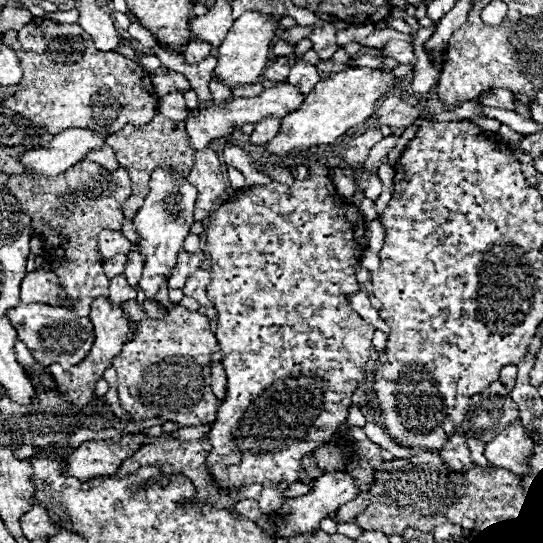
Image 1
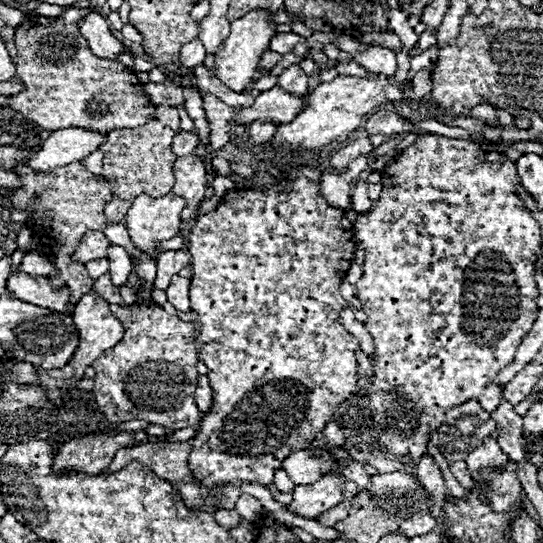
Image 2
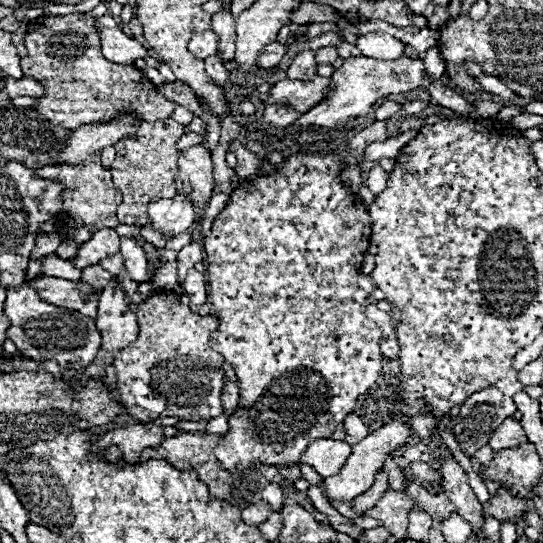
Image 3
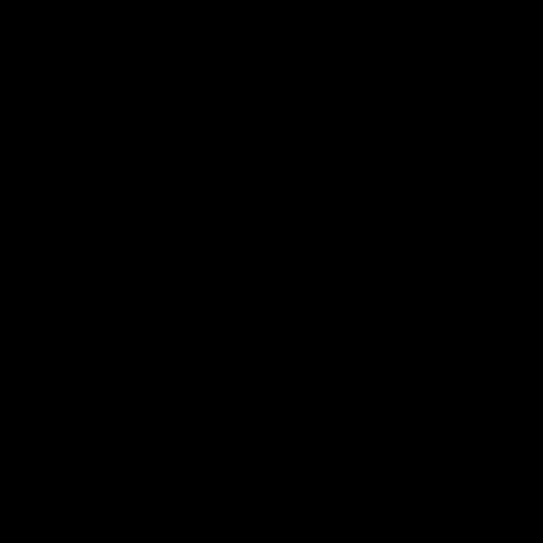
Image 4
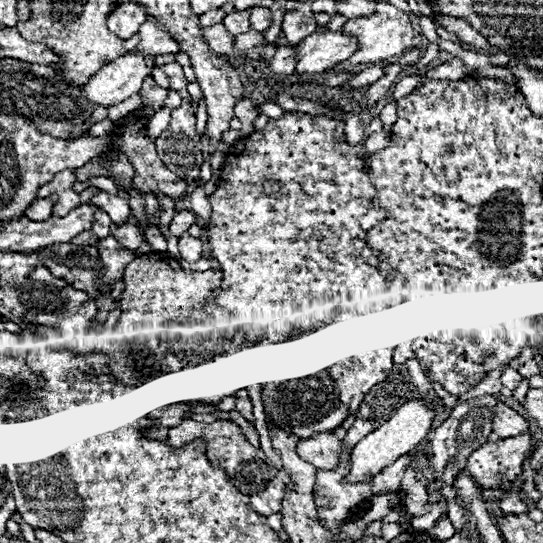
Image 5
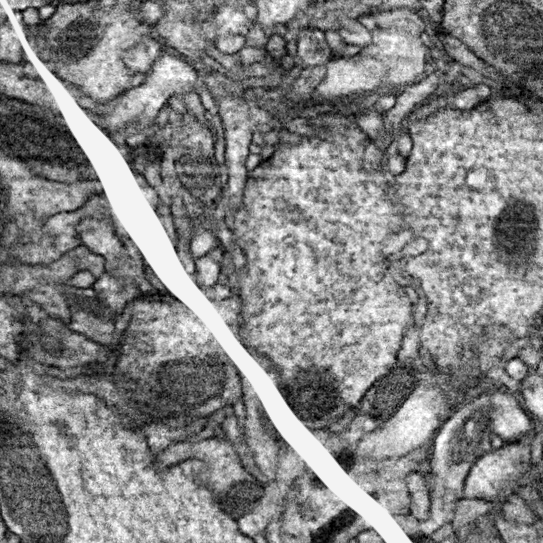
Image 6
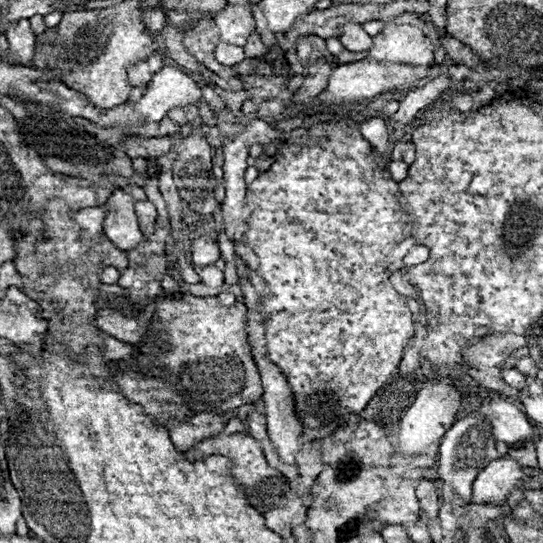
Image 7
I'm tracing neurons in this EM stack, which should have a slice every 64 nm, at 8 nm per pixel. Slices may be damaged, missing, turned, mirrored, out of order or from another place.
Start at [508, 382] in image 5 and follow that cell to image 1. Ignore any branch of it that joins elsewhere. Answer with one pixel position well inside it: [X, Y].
[508, 376]

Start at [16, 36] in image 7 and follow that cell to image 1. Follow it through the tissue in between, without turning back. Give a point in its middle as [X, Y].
[0, 69]

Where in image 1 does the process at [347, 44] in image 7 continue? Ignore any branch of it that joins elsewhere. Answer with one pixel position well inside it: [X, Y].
[403, 52]

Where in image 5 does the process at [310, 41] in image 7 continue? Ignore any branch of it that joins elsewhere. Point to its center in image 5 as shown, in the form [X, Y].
[300, 22]

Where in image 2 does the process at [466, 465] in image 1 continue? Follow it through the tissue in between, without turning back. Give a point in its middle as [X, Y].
[429, 474]

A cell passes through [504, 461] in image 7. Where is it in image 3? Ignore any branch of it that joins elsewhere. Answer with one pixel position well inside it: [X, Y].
[520, 469]

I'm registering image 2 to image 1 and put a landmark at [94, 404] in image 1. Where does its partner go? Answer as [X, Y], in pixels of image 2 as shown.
[73, 405]

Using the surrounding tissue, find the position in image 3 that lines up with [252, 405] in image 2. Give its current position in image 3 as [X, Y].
[273, 397]

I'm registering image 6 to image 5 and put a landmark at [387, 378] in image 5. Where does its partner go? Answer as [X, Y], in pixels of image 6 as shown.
[391, 373]

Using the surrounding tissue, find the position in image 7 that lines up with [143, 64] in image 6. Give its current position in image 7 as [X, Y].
[144, 74]

